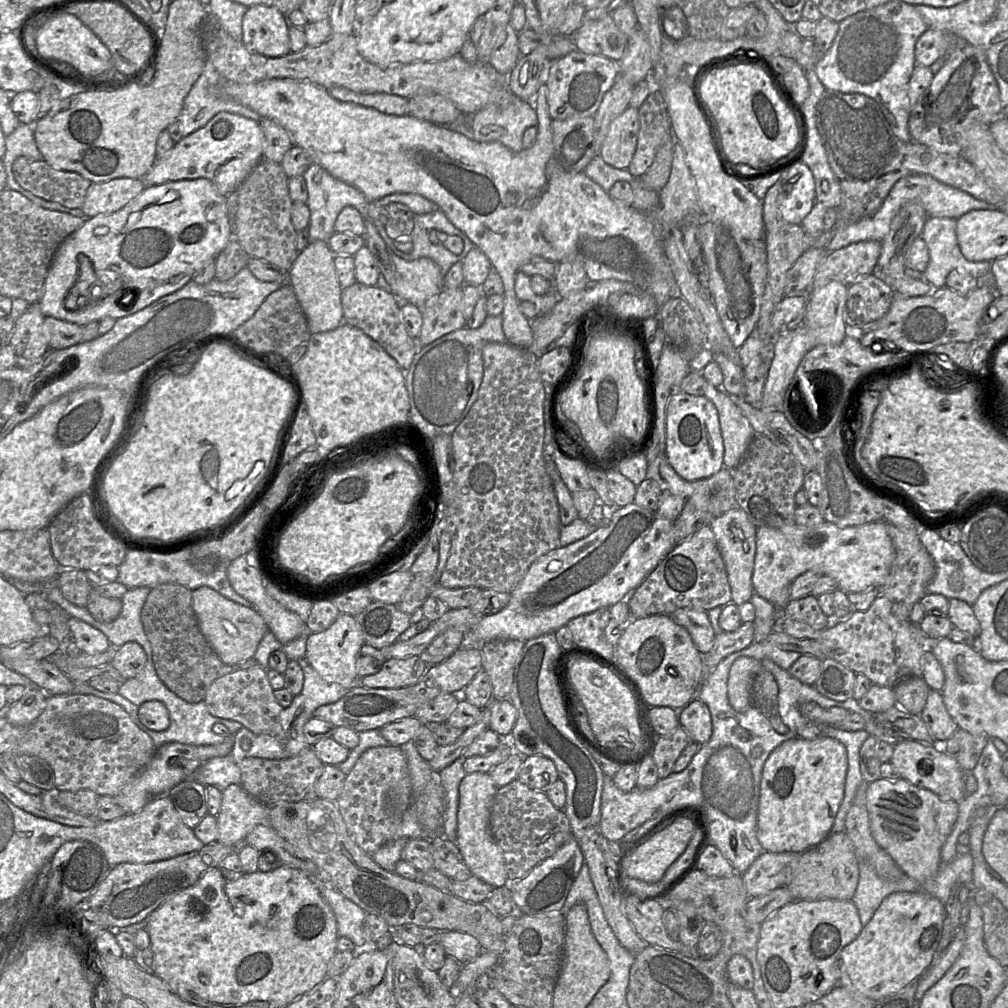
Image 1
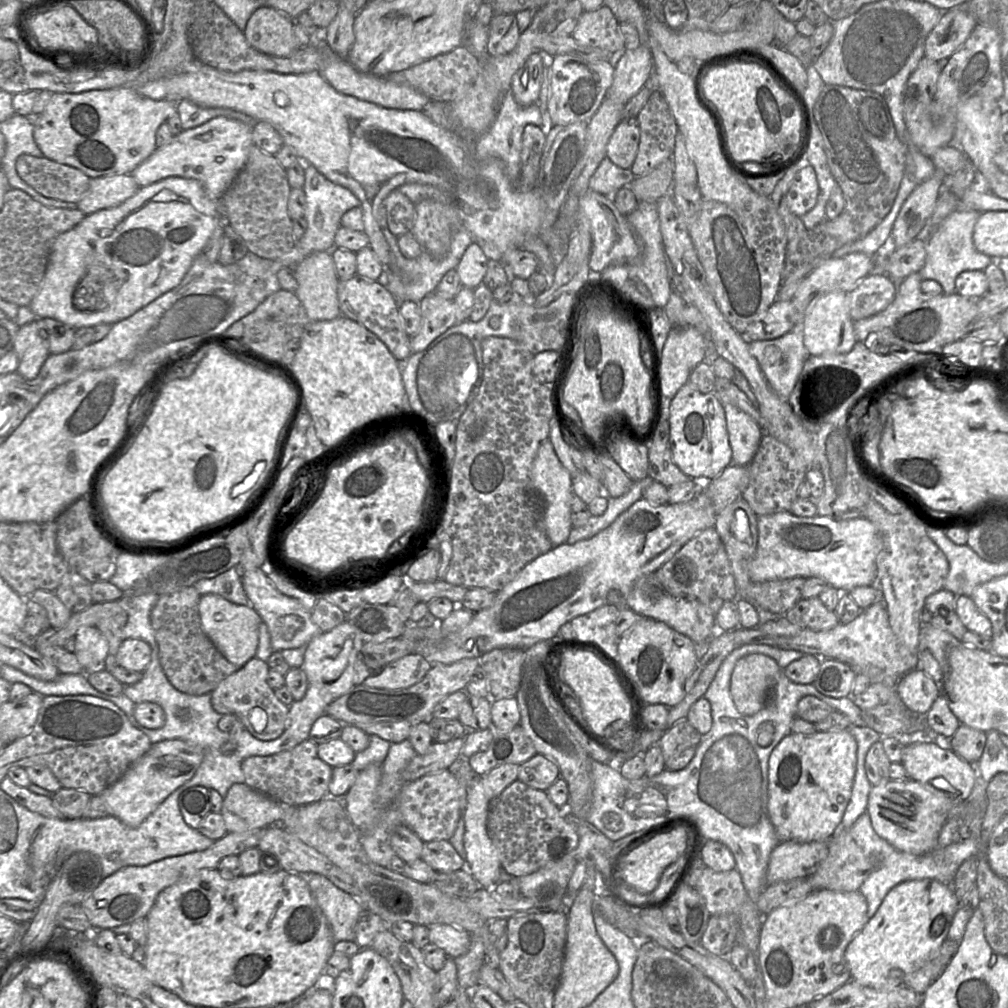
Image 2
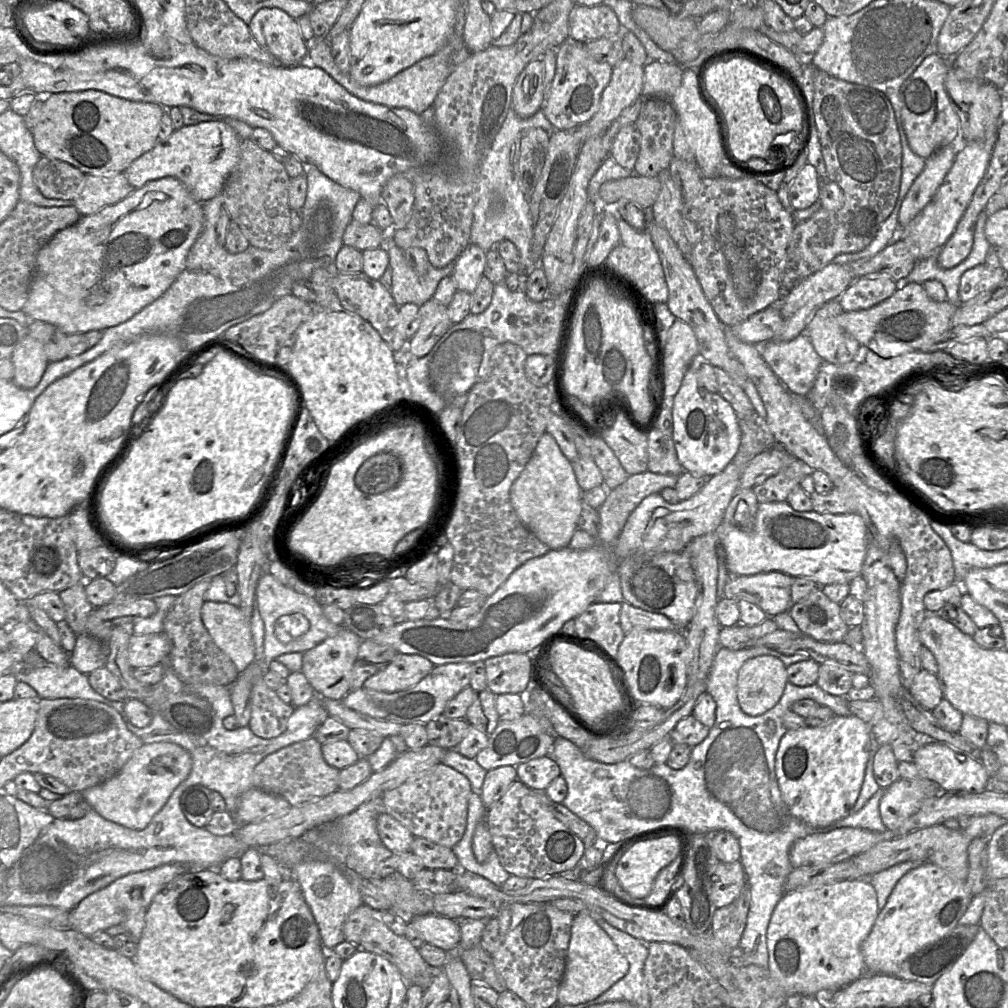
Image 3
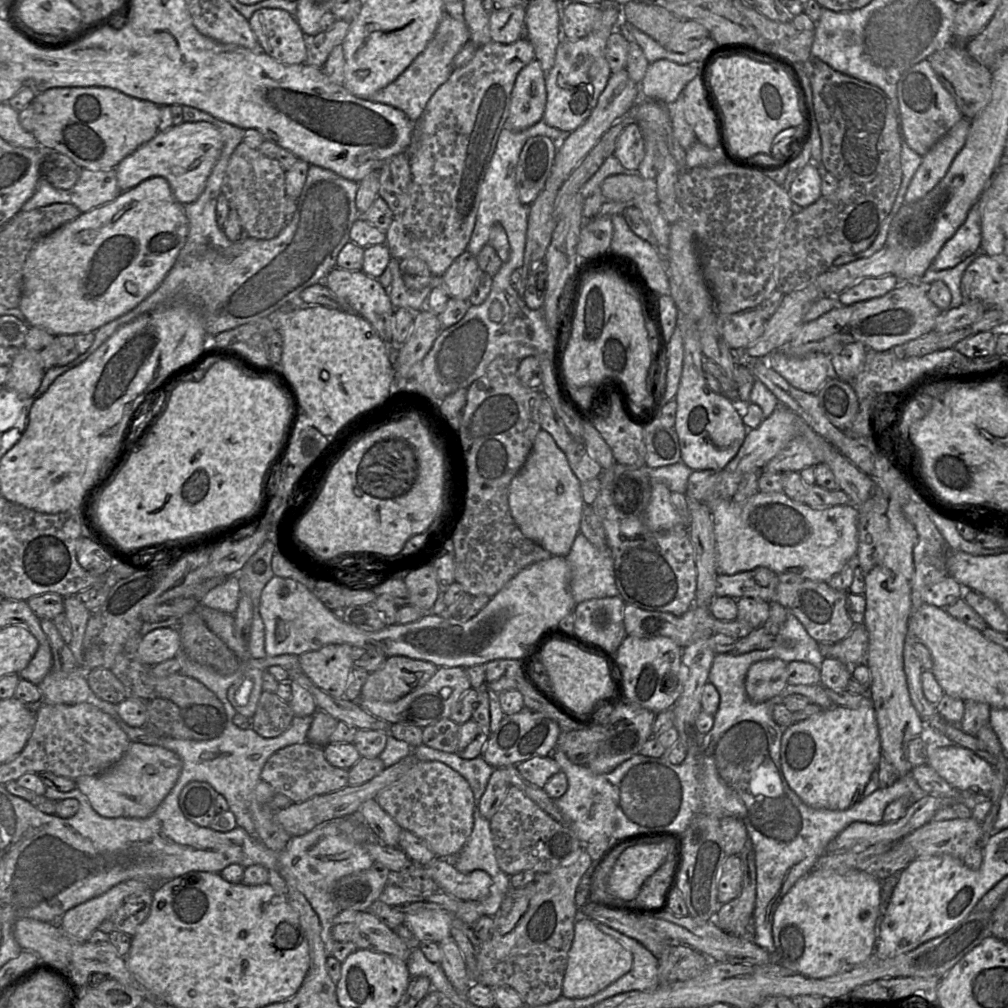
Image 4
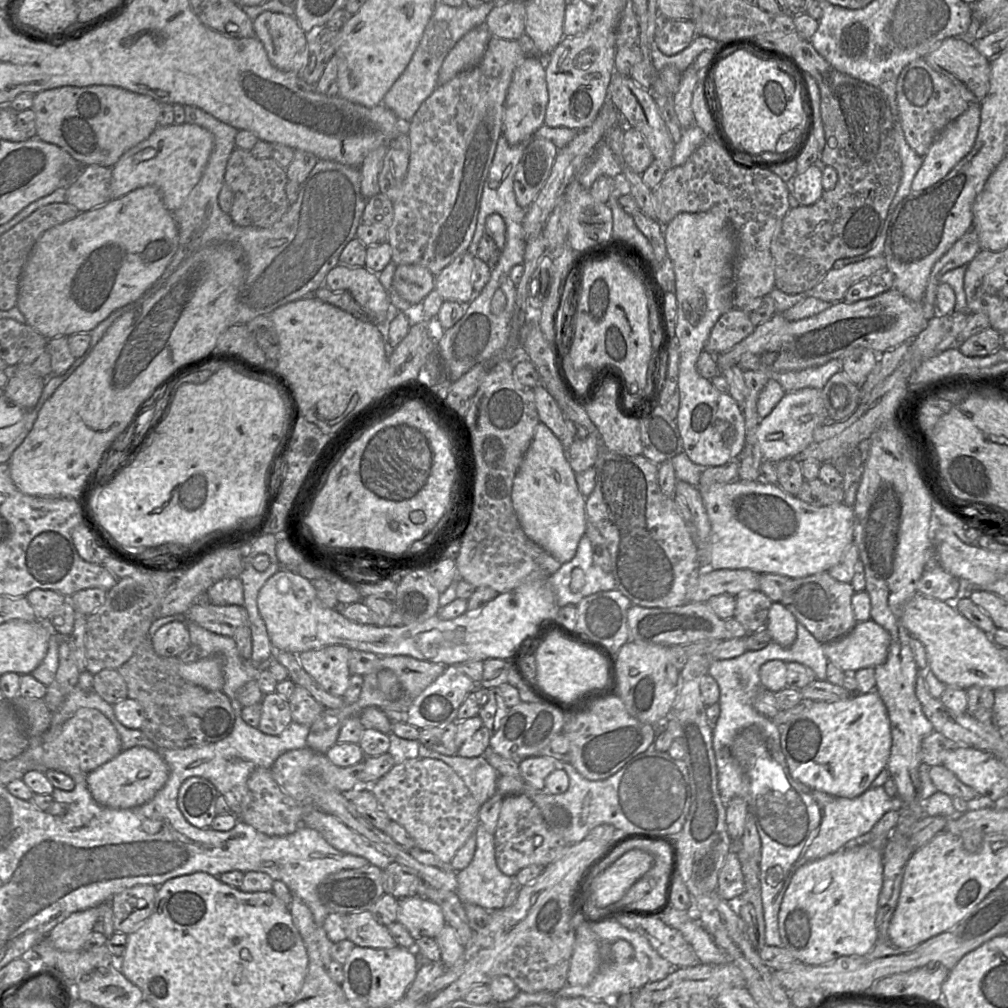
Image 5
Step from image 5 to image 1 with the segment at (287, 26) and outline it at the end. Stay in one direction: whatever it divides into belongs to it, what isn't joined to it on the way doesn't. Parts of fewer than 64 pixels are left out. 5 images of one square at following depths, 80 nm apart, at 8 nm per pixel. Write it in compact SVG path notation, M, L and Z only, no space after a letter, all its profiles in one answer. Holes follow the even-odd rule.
M253 5L242 20L242 43L251 52L267 57L291 53L290 24L287 16L275 7Z

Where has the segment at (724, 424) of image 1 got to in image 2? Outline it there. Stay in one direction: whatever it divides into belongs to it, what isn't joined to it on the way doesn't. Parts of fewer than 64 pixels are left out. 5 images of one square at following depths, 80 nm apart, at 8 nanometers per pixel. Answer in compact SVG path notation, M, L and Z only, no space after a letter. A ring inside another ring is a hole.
M722 403L722 406L732 449L731 465L747 466L758 450L762 429L754 419L735 406L729 403Z

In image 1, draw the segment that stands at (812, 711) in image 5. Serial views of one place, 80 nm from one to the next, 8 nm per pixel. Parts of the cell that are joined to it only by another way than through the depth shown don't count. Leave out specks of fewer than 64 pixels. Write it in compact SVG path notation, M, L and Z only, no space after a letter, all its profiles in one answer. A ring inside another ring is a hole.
M823 735L816 740L796 737L777 747L766 761L760 784L757 837L767 852L804 853L821 844L830 834L845 795L848 755L838 740Z

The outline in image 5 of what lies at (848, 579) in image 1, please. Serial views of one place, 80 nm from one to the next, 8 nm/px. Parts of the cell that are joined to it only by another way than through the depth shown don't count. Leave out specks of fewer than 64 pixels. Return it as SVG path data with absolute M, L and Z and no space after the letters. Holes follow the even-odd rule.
M735 480L727 484L712 485L708 490L701 490L701 496L711 525L710 535L710 568L720 569L749 569L758 574L778 574L788 578L804 578L821 572L828 572L836 566L844 556L847 548L854 542L855 513L853 507L842 503L829 506L811 506L795 496L786 493L778 484L761 484L757 481Z

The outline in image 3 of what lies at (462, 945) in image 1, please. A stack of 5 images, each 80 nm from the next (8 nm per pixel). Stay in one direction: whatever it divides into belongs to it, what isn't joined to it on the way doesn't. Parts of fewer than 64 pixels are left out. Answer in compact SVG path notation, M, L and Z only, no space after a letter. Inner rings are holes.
M430 913L415 916L410 923L414 925L426 943L437 946L448 953L457 952L461 931L456 920Z

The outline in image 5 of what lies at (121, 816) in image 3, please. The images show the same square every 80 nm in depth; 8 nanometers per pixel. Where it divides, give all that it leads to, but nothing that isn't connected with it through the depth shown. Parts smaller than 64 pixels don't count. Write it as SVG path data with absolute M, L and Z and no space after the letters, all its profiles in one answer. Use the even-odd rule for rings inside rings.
M142 746L121 751L115 758L87 775L87 786L93 799L104 807L129 809L154 798L165 785L169 768L161 756Z

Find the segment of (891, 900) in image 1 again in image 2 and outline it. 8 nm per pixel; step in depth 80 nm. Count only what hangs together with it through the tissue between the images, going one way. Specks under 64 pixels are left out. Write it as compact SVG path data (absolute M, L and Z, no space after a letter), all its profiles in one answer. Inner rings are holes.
M934 879L905 881L892 888L876 914L848 944L844 957L851 980L876 990L891 990L903 983L905 976L923 963L947 938L951 922L960 907L952 884Z

